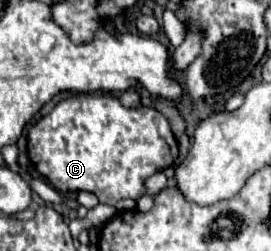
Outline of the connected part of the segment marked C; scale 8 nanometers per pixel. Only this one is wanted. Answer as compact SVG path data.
M77 93L58 103L38 128L32 128L28 156L56 190L86 190L96 194L102 204L114 206L120 198L144 196L144 180L174 164L178 142L168 120L156 108L124 108L117 97Z

